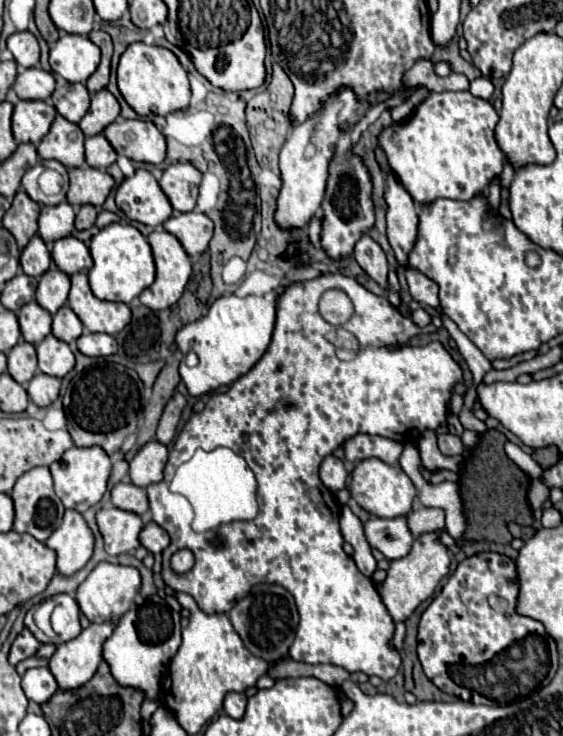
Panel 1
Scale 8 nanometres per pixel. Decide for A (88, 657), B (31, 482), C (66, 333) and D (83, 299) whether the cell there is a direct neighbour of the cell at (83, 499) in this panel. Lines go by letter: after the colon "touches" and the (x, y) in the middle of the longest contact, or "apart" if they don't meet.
A: apart
B: touches (54, 488)
C: apart
D: apart

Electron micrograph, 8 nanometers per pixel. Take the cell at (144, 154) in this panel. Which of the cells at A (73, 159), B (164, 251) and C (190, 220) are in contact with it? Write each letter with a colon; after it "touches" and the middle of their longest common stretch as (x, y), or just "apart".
A: apart
B: apart
C: apart

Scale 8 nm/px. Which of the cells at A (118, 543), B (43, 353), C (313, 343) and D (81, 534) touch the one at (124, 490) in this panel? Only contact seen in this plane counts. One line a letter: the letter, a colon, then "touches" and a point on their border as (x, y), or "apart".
A: touches (128, 510)
B: apart
C: touches (148, 502)
D: apart

